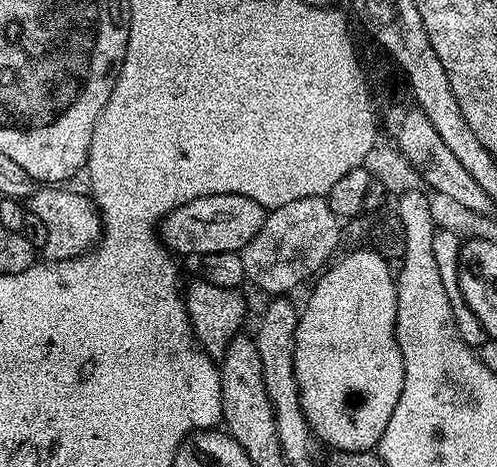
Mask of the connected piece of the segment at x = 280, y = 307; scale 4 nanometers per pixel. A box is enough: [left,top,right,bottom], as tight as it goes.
[254,296,314,451]

